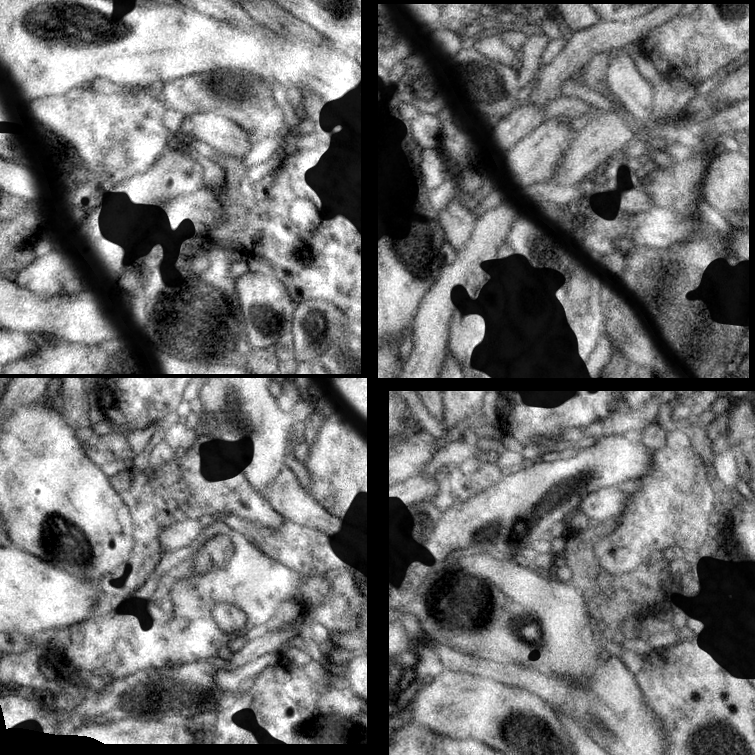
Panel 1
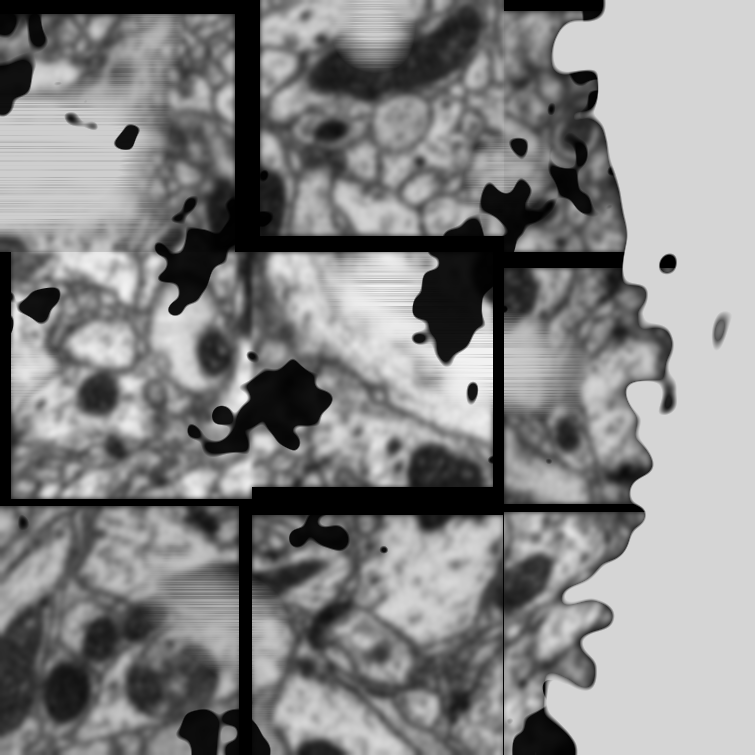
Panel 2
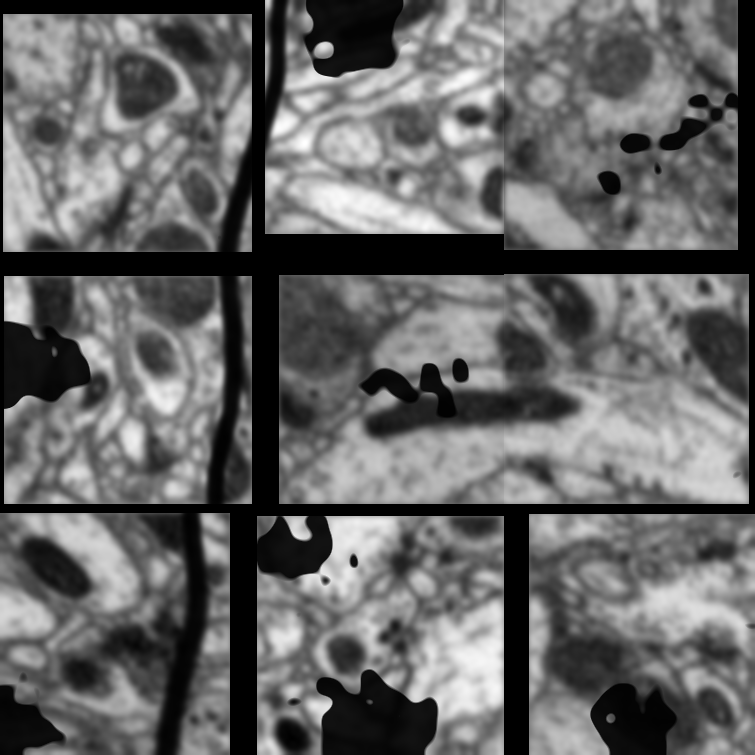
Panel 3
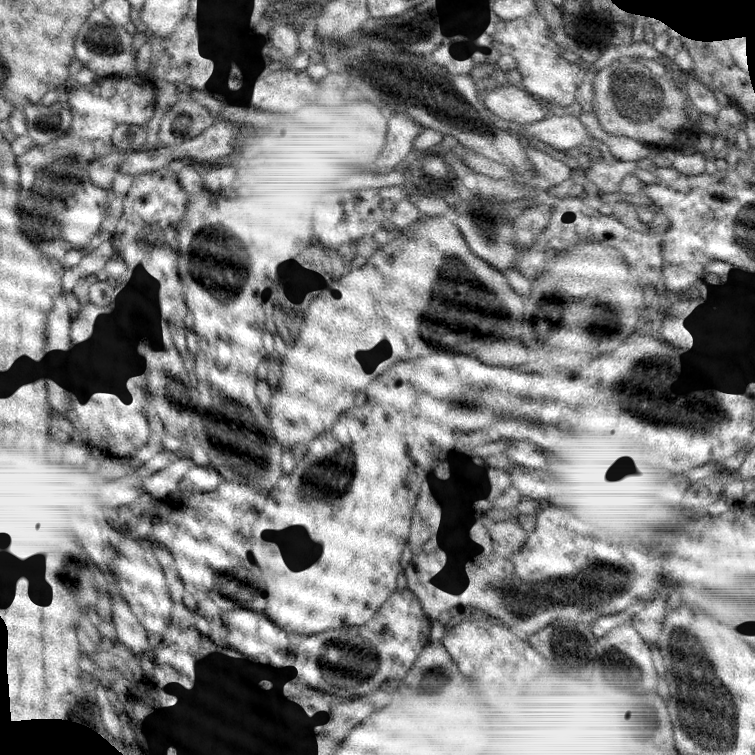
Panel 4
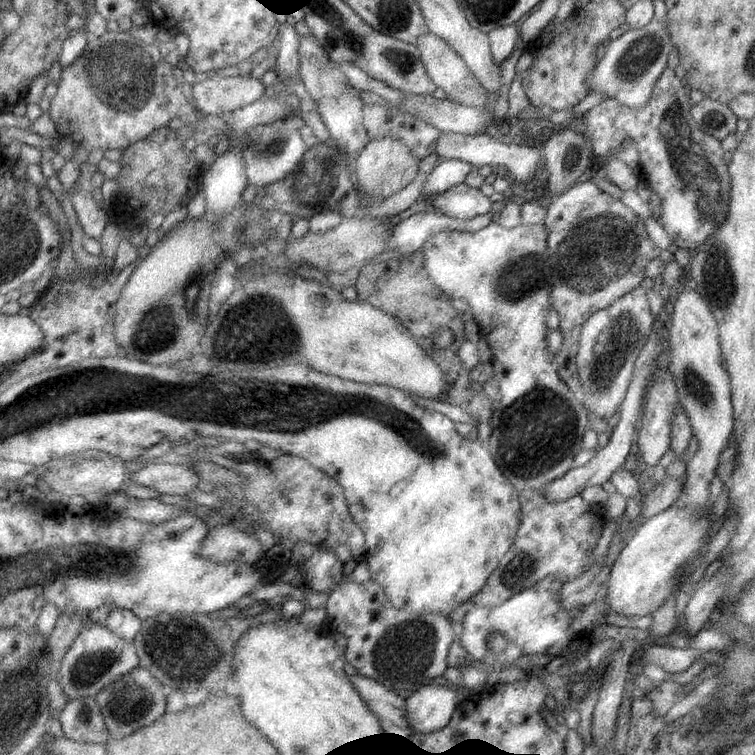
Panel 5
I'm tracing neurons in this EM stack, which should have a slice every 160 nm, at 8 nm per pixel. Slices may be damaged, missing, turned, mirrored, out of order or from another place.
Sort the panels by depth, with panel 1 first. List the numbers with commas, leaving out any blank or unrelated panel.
1, 3, 5, 4, 2

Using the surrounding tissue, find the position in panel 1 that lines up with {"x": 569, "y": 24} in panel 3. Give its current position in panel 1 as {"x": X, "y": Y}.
{"x": 600, "y": 431}

